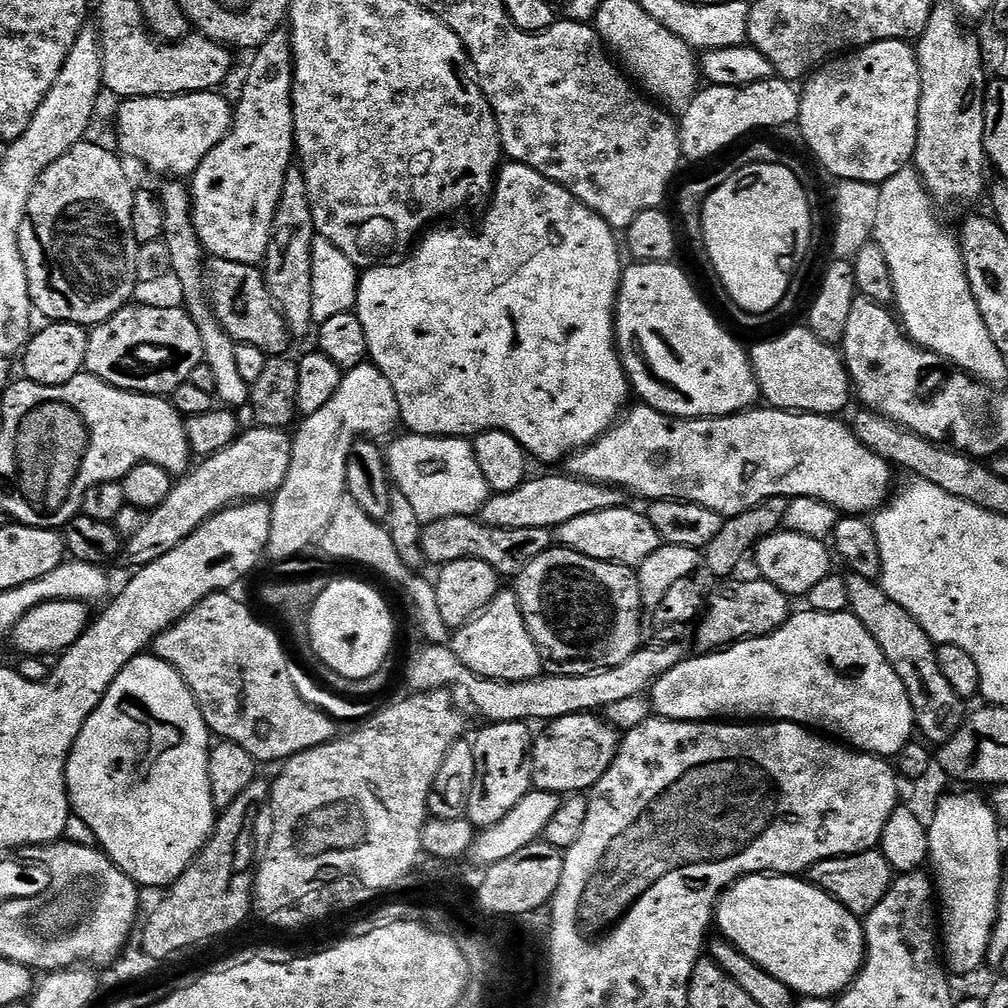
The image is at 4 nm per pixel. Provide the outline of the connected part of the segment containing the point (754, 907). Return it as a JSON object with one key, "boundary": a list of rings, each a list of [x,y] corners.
{"boundary":[[[775,874],[744,876],[737,880],[731,888],[728,888],[723,896],[716,901],[714,924],[715,927],[720,927],[719,935],[736,947],[739,952],[743,952],[746,958],[750,958],[759,968],[766,970],[771,976],[778,978],[778,982],[782,982],[787,988],[792,989],[793,993],[804,998],[835,998],[839,996],[841,992],[845,992],[852,985],[852,981],[860,972],[860,967],[864,965],[866,949],[864,947],[864,925],[861,917],[855,916],[842,902],[838,902],[833,896],[826,894],[820,888],[816,888],[807,879],[800,876],[777,876]]]}

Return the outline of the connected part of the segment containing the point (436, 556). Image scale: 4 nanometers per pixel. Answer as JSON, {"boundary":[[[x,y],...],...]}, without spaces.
{"boundary":[[[476,516],[442,518],[423,525],[420,533],[420,551],[430,565],[443,566],[455,560],[481,560],[504,578],[515,578],[534,558],[553,547],[554,536],[547,528],[534,530],[506,530],[486,526]]]}

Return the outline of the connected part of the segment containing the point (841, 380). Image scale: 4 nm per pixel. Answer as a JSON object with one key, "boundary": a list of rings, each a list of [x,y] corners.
{"boundary":[[[801,326],[801,328],[792,328],[789,332],[781,334],[777,340],[764,340],[761,344],[756,344],[753,348],[750,348],[750,359],[752,361],[752,371],[756,374],[756,380],[760,384],[760,395],[765,401],[773,408],[779,408],[782,412],[794,412],[797,414],[807,414],[810,416],[830,416],[835,417],[840,414],[840,411],[848,404],[848,399],[853,399],[854,389],[852,381],[848,378],[848,368],[844,364],[844,357],[833,345],[828,344],[824,340],[819,340],[813,334],[812,329],[807,326]]]}

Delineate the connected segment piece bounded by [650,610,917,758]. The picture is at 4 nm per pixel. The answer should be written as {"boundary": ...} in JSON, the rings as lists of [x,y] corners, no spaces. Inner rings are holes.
{"boundary":[[[850,610],[838,614],[803,611],[790,615],[780,628],[768,636],[739,640],[719,651],[696,654],[693,660],[692,657],[686,658],[678,666],[674,666],[674,670],[666,670],[666,674],[662,674],[662,678],[653,682],[650,689],[651,711],[657,717],[665,720],[690,720],[693,722],[775,722],[785,720],[791,724],[801,724],[809,730],[819,730],[821,733],[851,746],[857,752],[867,752],[881,758],[895,758],[901,755],[904,749],[913,743],[912,732],[914,736],[917,731],[916,719],[912,703],[906,694],[906,686],[902,686],[902,678],[898,678],[894,666],[890,666],[890,662],[886,658],[886,654],[882,654],[878,642],[874,642],[874,638],[866,630],[866,626],[862,626],[862,622],[858,622],[858,618]]]}

